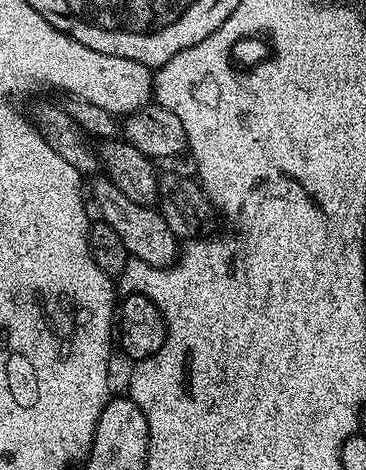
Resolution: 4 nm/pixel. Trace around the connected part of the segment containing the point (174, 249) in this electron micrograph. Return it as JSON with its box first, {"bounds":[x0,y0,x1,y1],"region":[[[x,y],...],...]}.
{"bounds":[94,176,180,266],"region":[[[98,176],[94,182],[94,202],[98,205],[101,221],[108,223],[120,236],[124,248],[128,248],[131,258],[139,258],[144,264],[153,266],[173,266],[180,253],[180,240],[168,228],[168,224],[162,219],[157,209],[132,204],[116,184],[112,184],[105,176]]]}

